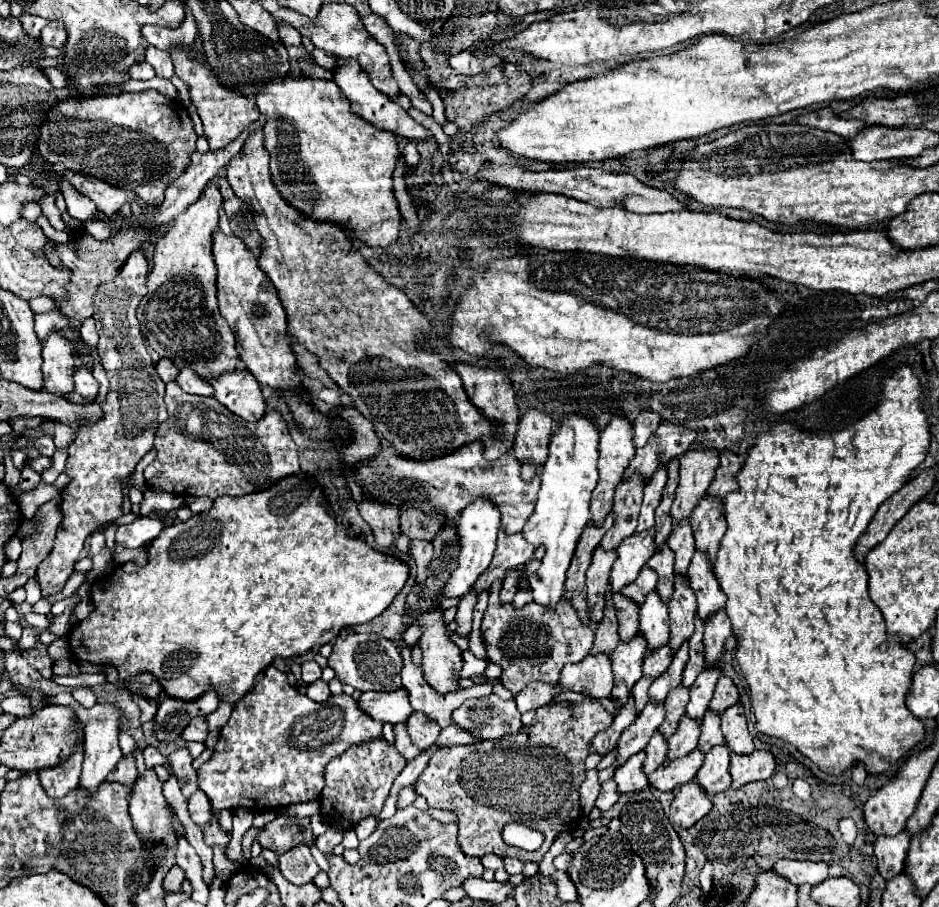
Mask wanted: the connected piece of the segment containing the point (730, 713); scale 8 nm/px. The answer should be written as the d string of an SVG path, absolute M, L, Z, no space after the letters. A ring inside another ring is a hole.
M735 704L727 708L721 716L721 730L725 736L725 744L735 754L751 754L755 750L753 738L747 730L747 720L743 716L743 706Z

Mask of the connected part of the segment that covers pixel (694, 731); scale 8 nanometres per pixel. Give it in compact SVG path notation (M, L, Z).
M683 716L677 732L673 734L673 738L667 740L667 746L669 746L667 760L677 760L677 758L683 758L689 752L693 752L697 748L699 734L701 734L701 722Z

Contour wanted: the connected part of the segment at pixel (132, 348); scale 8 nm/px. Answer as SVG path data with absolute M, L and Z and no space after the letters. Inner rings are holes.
M141 250L131 252L119 270L119 276L103 284L93 300L93 318L99 332L97 352L103 360L103 368L111 386L107 398L101 402L105 416L91 426L81 426L77 430L75 442L68 448L65 472L71 476L71 482L61 490L59 496L59 510L63 520L57 528L53 552L37 568L43 596L55 594L59 592L57 588L65 586L87 536L97 526L123 516L123 482L135 472L139 460L153 448L155 430L169 416L163 402L165 384L155 372L155 364L143 344L139 320L135 316L139 300L147 294L147 272L147 256Z

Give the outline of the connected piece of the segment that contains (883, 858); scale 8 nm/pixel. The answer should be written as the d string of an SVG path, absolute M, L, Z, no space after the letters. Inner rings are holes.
M901 832L897 836L879 836L875 842L875 858L877 858L877 872L891 880L893 876L903 872L903 862L909 850L909 836Z

